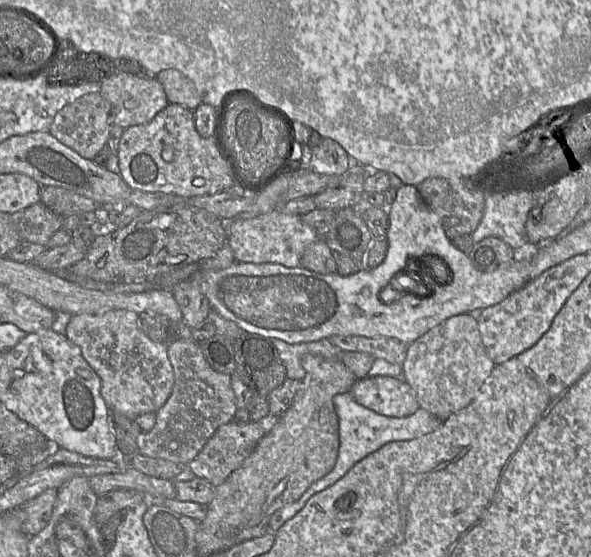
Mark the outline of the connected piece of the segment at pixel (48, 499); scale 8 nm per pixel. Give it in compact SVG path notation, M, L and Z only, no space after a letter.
M48 489L42 494L22 505L26 519L22 531L28 536L34 536L48 524L57 499L57 489Z

